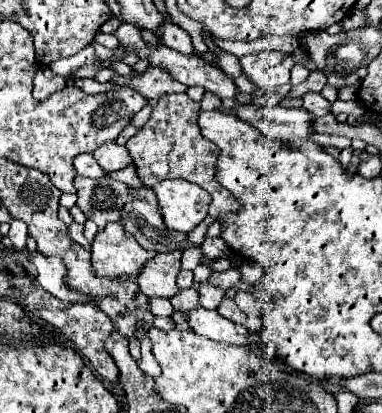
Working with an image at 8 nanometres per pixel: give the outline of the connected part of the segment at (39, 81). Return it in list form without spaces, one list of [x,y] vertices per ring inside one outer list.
[[[42,66],[42,68],[36,72],[36,76],[34,76],[34,92],[32,92],[32,94],[34,94],[36,100],[44,100],[44,98],[48,98],[50,94],[62,90],[64,86],[66,86],[66,78],[56,76],[56,74],[52,74],[46,66]]]

